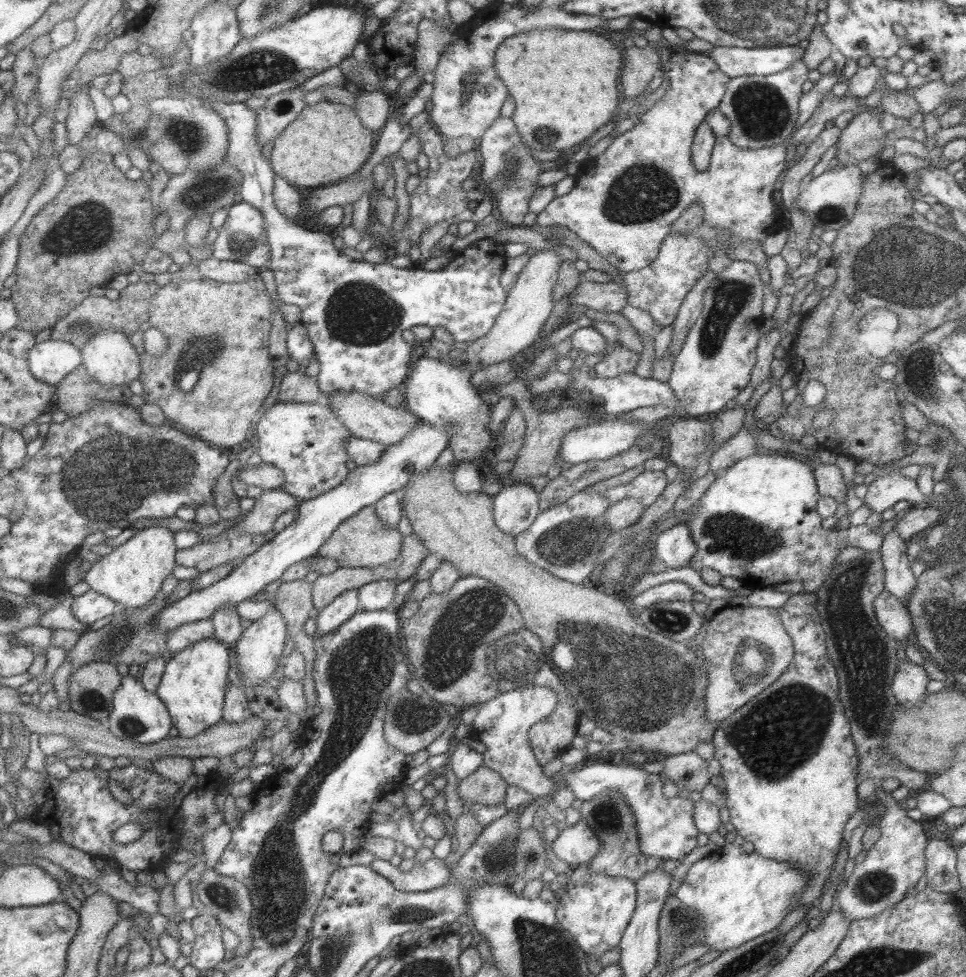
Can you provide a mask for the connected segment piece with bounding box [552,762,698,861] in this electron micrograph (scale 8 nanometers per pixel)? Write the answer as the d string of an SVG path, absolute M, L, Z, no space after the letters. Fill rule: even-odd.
M603 762L582 766L579 770L563 767L556 773L552 780L562 786L566 786L575 799L586 801L594 797L603 789L615 789L628 802L632 815L636 820L636 833L639 850L648 857L659 860L677 860L686 857L693 850L697 842L698 830L692 817L694 801L681 796L666 798L661 793L663 778L660 774L649 774L640 768L627 764L612 764ZM561 773L561 774L560 774Z

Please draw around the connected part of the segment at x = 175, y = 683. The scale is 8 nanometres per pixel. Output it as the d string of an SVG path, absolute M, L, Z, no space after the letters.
M211 637L166 656L166 663L155 694L165 705L173 728L181 738L193 738L222 719L227 686L229 647Z

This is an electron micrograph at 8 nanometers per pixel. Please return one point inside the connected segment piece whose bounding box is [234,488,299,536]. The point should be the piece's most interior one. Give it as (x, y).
(271, 503)

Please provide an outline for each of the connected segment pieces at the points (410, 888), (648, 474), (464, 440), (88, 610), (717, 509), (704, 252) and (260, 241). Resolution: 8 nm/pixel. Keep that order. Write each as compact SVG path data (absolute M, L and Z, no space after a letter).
M375 857L368 864L377 874L388 878L391 884L403 892L419 892L433 890L443 883L454 881L451 869L447 869L443 860L437 857L431 857L423 863L415 861L413 867L408 872L401 872L389 863Z
M643 471L635 475L628 484L607 488L603 492L603 498L609 502L609 506L623 498L635 498L643 507L647 507L663 493L665 487L667 482L663 471Z
M422 355L410 367L410 373L404 380L404 404L406 409L419 420L431 426L452 426L448 436L454 463L463 460L476 460L483 456L487 447L495 443L494 433L489 430L490 410L486 402L471 386L469 376L472 372L465 362L453 367L446 360L429 358Z
M88 589L85 593L74 597L70 609L78 622L89 626L104 616L114 614L117 607L118 605L106 596Z
M753 454L742 458L716 475L716 479L705 493L691 507L692 514L687 513L682 521L689 528L691 541L695 543L695 554L687 562L697 572L703 568L715 570L722 578L738 578L751 590L774 587L783 582L802 582L803 592L815 593L833 572L833 561L845 548L857 547L863 551L879 551L882 536L874 534L865 524L850 526L846 529L823 530L821 518L817 515L816 505L819 500L817 480L812 475L809 465L792 457L781 455Z
M671 231L662 240L658 255L645 268L624 273L622 279L628 295L626 304L648 312L653 322L663 327L669 325L676 317L679 305L685 299L688 291L702 277L702 274L709 270L707 261L714 254L718 253L711 250L711 247L708 247L699 237Z
M239 201L227 208L227 216L221 227L216 229L214 241L209 245L212 257L217 260L231 260L245 263L261 270L267 266L270 246L267 240L266 224L259 210L249 203Z

